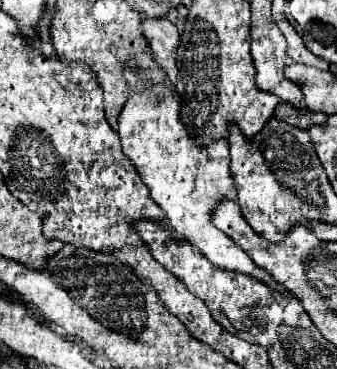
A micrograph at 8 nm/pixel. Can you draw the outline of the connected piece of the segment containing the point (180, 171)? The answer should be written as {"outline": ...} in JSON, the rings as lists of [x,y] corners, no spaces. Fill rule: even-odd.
{"outline":[[[163,81],[145,91],[131,91],[119,115],[119,137],[123,153],[133,161],[143,183],[149,187],[151,199],[165,211],[171,229],[175,229],[179,237],[191,241],[193,247],[221,269],[247,273],[271,287],[281,287],[211,223],[215,203],[223,197],[235,195],[235,185],[229,173],[229,141],[213,139],[205,147],[197,145],[181,123],[181,101],[173,85],[169,87],[169,83]]]}

